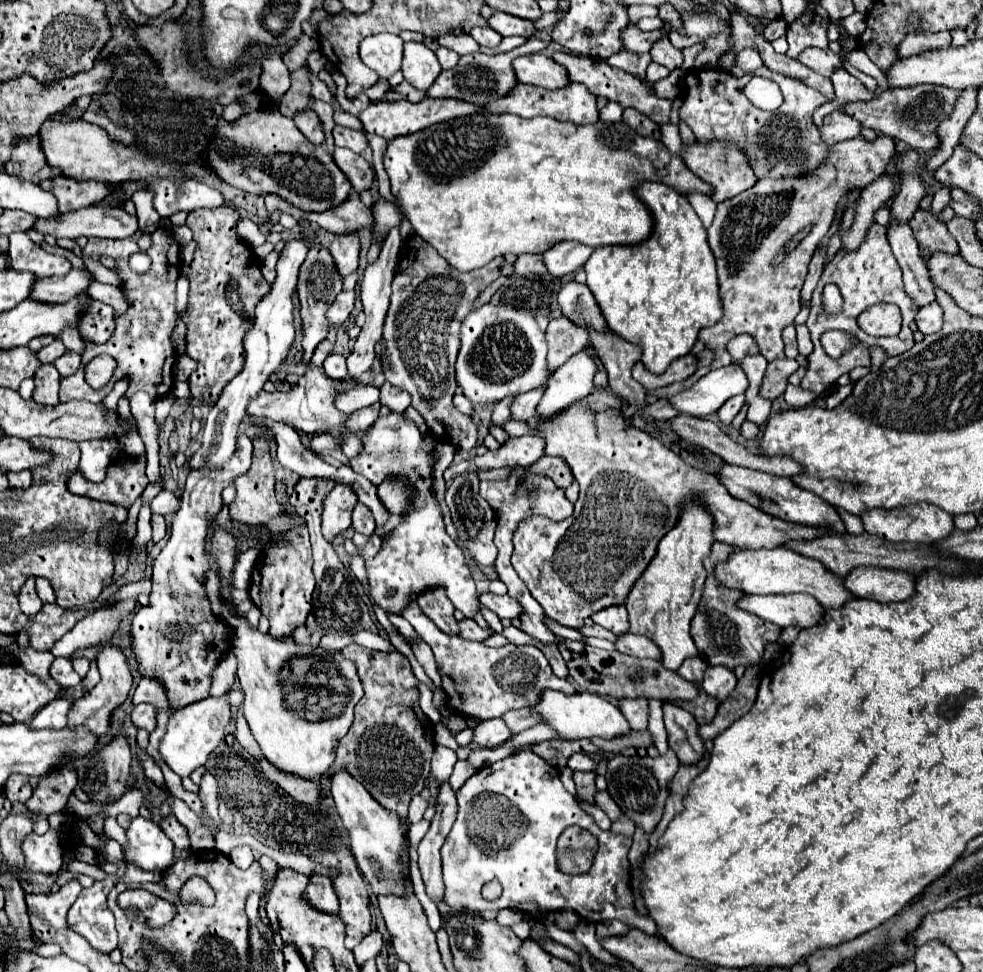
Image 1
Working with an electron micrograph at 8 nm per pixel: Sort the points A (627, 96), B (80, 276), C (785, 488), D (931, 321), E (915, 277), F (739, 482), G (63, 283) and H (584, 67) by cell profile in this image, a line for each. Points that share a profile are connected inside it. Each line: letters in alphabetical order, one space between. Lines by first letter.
A H
B G
C F
D
E

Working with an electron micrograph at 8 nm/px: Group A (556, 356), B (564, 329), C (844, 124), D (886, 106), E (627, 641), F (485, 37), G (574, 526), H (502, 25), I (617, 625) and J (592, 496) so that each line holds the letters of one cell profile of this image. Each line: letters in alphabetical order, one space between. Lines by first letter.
A B
C
D
E
F
G J
H
I

